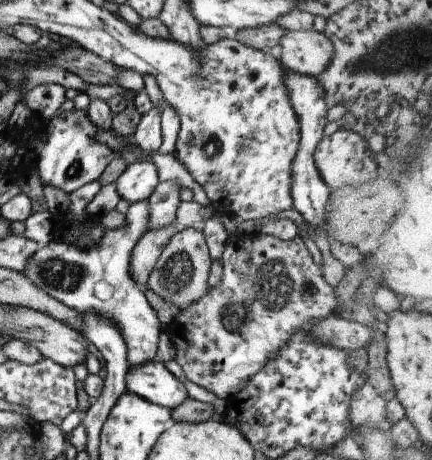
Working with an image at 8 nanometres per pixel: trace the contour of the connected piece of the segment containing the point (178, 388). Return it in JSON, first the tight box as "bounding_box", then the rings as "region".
{"bounding_box":[124,360,188,410],"region":[[[150,360],[130,369],[127,367],[124,381],[126,392],[169,410],[176,407],[184,398],[188,398],[185,387],[162,362]]]}

